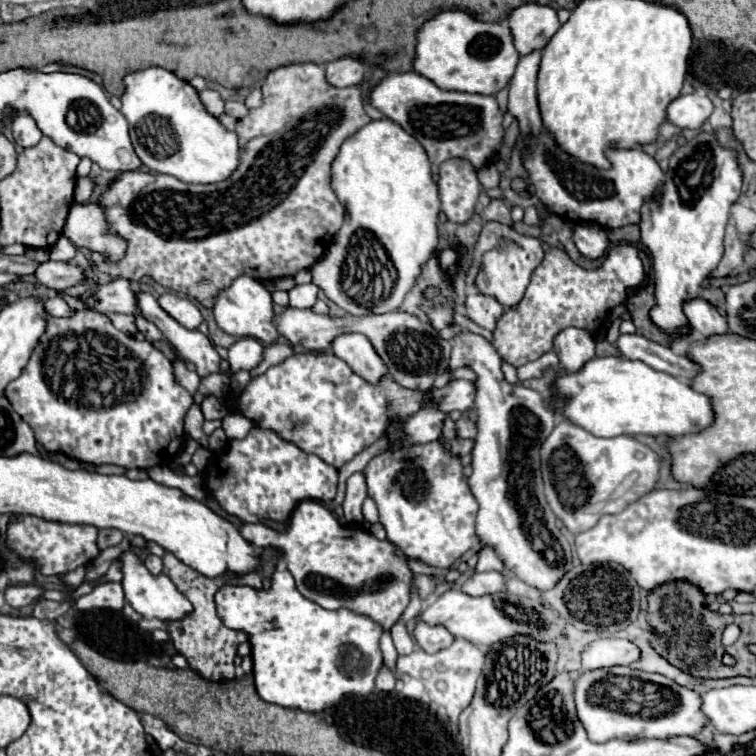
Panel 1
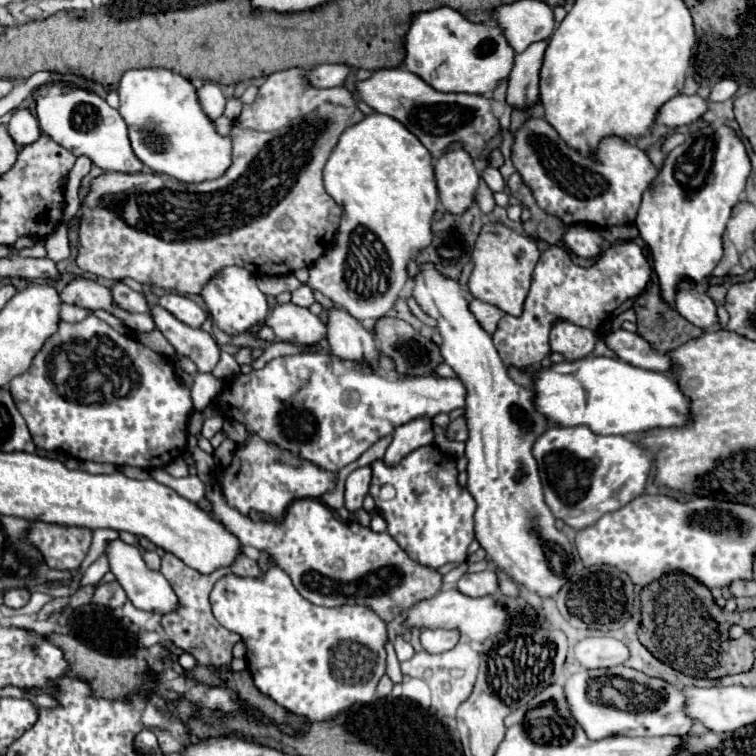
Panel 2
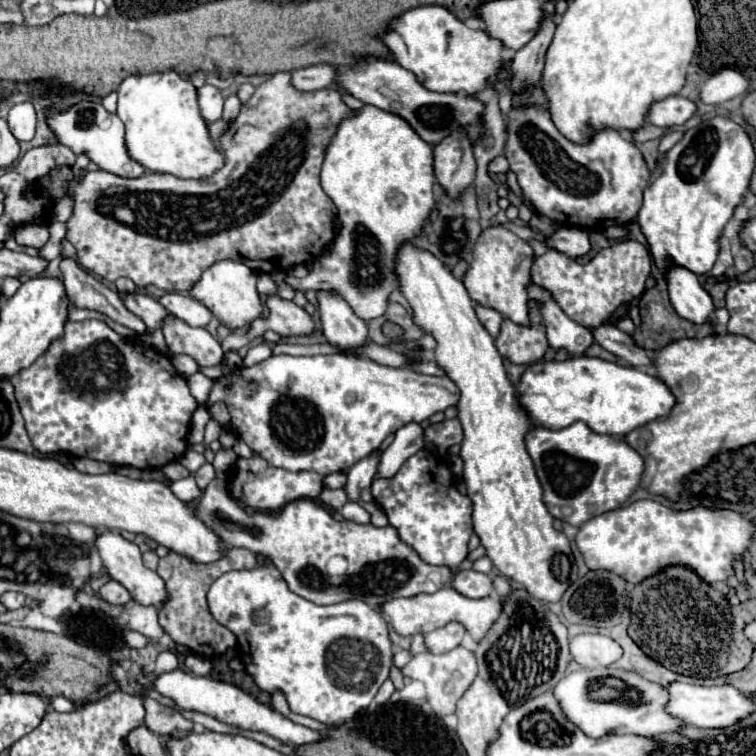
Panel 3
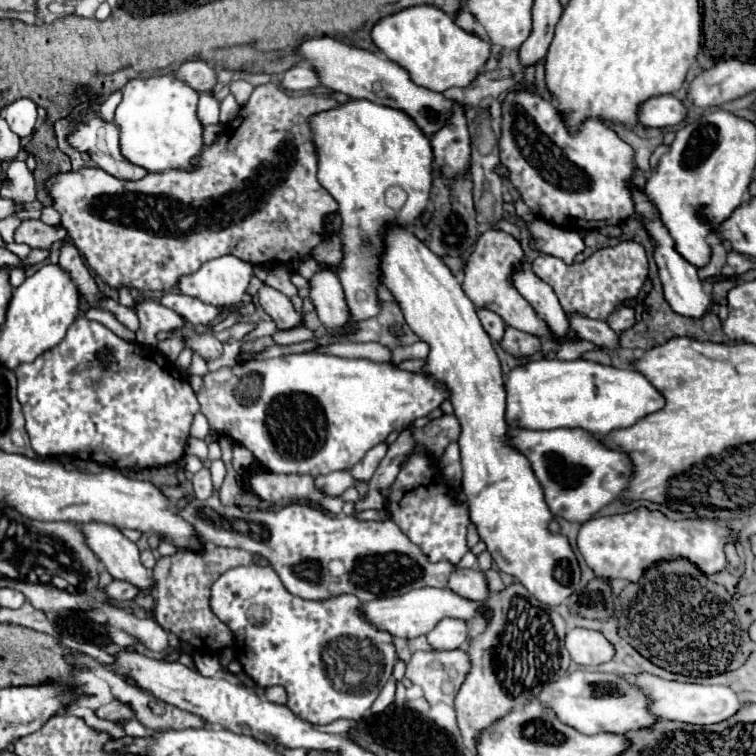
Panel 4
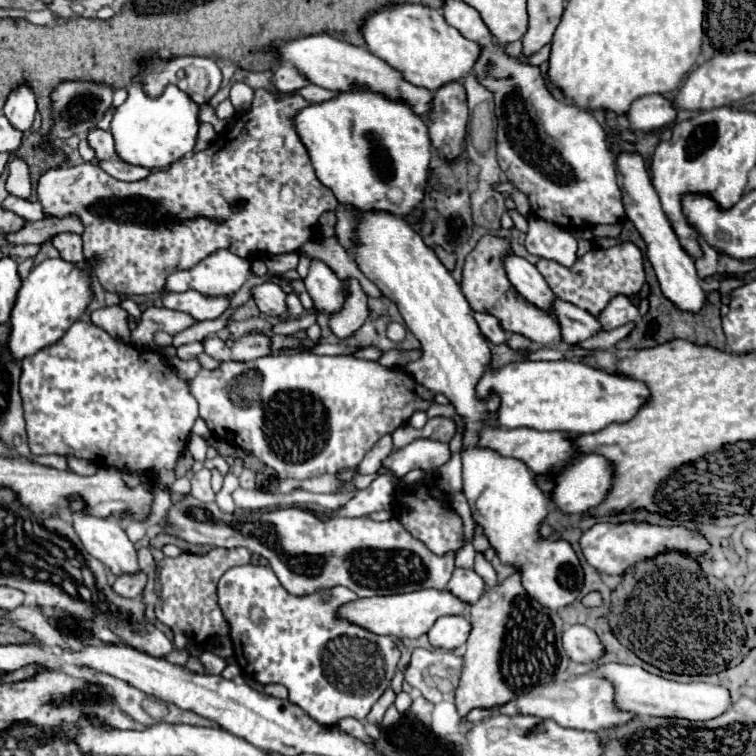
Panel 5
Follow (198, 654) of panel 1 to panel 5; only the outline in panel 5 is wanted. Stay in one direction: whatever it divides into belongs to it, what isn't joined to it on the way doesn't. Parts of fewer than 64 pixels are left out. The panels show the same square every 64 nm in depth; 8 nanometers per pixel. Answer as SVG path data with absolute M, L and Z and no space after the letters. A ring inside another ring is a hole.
M212 548L206 554L180 554L178 558L164 558L156 568L156 618L174 632L188 632L198 644L206 644L216 636L228 634L228 622L218 606L216 586L226 570L250 562L246 548Z

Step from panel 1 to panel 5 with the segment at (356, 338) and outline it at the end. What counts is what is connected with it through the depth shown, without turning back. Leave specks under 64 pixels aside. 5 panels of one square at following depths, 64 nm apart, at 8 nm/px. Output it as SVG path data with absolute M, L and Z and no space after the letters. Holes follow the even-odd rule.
M312 260L308 276L304 278L306 290L314 300L314 308L322 314L334 314L344 304L344 286L328 264Z

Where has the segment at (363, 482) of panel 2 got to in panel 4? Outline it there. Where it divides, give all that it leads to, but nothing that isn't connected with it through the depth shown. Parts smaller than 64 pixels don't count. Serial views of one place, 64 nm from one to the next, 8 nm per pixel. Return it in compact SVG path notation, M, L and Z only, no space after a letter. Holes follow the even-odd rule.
M380 442L380 444L374 446L372 450L368 450L366 456L352 468L352 476L354 476L356 480L366 480L366 482L368 482L368 480L372 478L372 474L376 472L380 460L386 456L386 450L388 450L388 444L386 444L386 442Z

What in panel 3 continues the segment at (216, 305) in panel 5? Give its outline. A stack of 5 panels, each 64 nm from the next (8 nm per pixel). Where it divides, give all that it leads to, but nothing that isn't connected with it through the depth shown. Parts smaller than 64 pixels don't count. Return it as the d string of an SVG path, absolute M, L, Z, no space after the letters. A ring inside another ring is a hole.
M170 292L170 294L164 294L160 298L160 304L176 318L184 320L186 324L190 326L206 326L210 320L212 320L212 312L200 304L198 300L190 298L190 296L184 296L184 294L178 294L178 292Z

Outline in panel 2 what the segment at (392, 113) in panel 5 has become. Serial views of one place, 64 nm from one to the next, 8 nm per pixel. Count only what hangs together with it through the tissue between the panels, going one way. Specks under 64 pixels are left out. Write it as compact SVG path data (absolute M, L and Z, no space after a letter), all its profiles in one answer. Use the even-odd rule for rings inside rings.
M374 112L342 132L324 166L324 188L340 206L342 220L334 244L310 266L310 278L304 284L312 290L320 290L362 322L378 320L394 306L400 290L410 280L408 266L414 254L432 242L430 224L438 204L432 154L396 118ZM292 274L286 276L260 276L258 278L258 288L266 294L266 296L278 296L280 292L294 292L298 286L302 286L302 282L298 282Z

